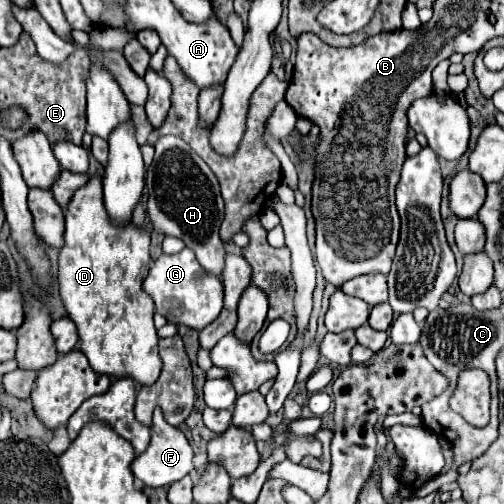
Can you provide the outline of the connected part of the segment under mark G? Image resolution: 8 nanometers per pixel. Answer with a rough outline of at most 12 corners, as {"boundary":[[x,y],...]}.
{"boundary":[[189,248],[161,254],[143,282],[155,310],[203,330],[221,280]]}

